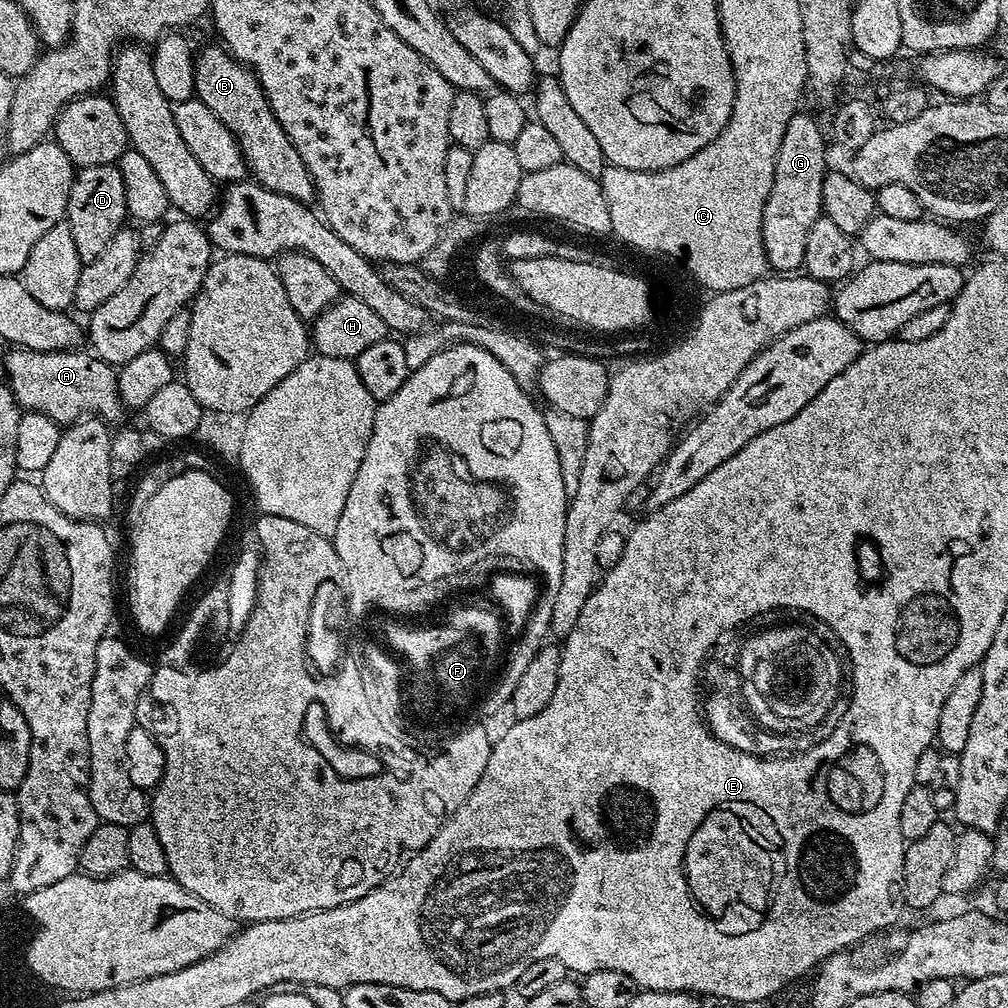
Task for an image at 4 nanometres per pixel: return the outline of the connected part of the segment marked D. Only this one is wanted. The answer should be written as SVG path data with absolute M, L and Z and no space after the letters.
M103 164L79 169L70 186L70 198L66 221L73 231L74 242L83 265L94 262L106 246L110 246L110 238L125 227L129 219L126 206L126 182L116 164Z

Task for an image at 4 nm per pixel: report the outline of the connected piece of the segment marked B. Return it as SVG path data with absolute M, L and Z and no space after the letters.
M217 44L199 49L196 57L196 96L235 133L255 183L295 200L311 201L314 185L310 170L280 125L255 71L241 64L227 47Z

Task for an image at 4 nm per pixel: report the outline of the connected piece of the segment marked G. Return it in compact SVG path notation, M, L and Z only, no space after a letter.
M797 110L794 118L790 118L790 126L786 126L786 134L782 134L782 146L778 146L774 182L762 216L764 253L773 273L792 274L803 269L806 237L824 206L822 182L830 171L827 147L825 129L823 132L819 122L807 116L804 110Z

